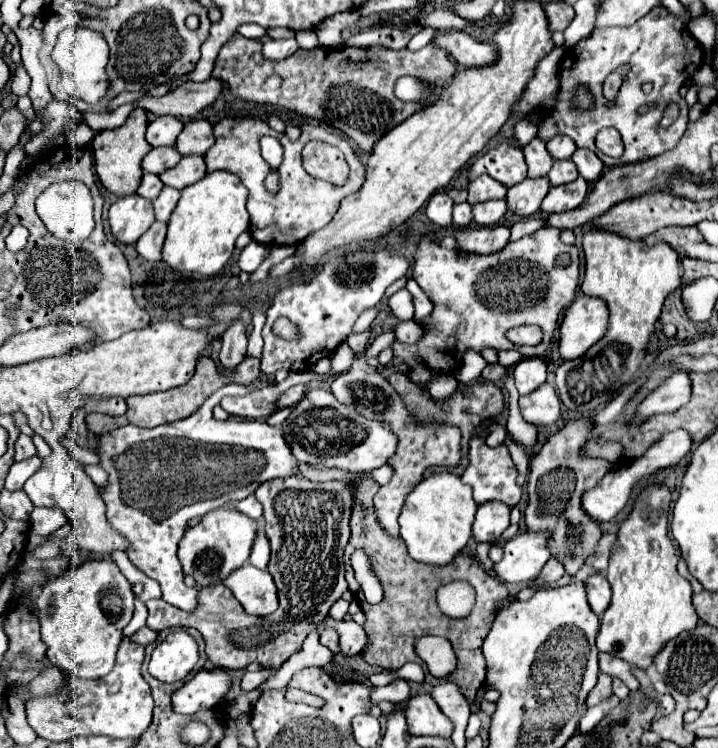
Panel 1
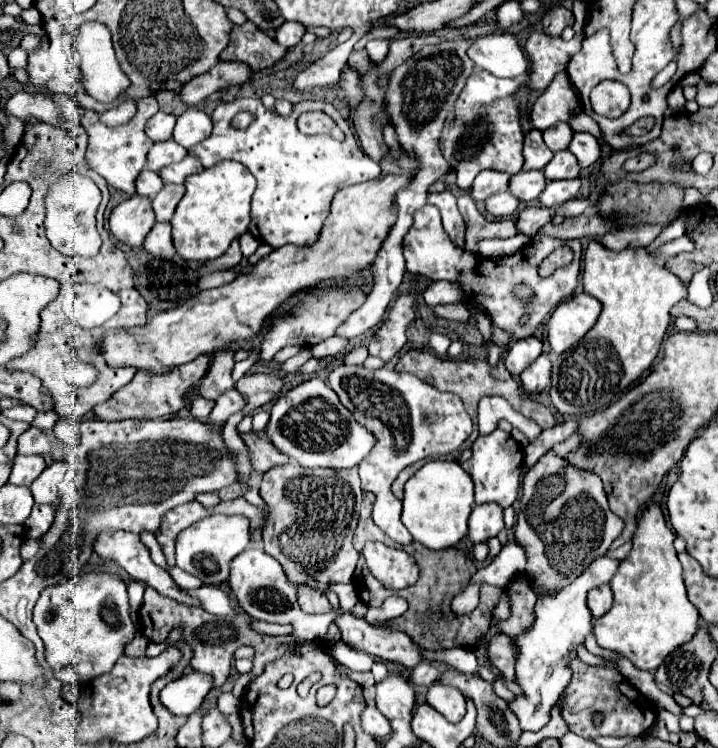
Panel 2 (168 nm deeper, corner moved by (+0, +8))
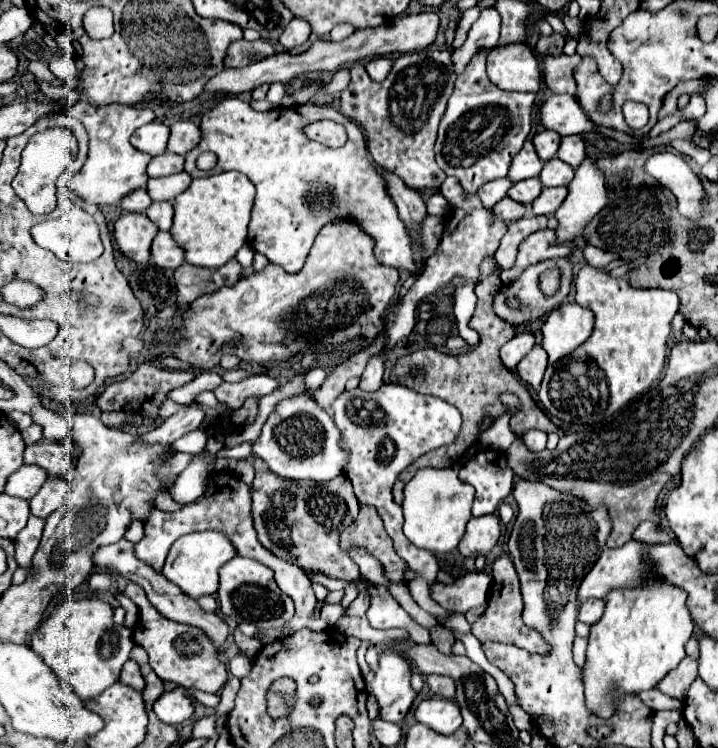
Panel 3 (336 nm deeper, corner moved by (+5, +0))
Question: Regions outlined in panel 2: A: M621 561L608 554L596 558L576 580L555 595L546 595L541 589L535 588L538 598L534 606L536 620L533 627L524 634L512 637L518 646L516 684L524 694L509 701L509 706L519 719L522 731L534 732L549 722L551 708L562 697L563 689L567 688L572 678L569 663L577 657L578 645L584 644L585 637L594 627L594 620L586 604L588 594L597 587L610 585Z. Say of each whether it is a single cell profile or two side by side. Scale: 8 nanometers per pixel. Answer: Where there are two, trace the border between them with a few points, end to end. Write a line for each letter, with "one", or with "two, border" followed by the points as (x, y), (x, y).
A: one

